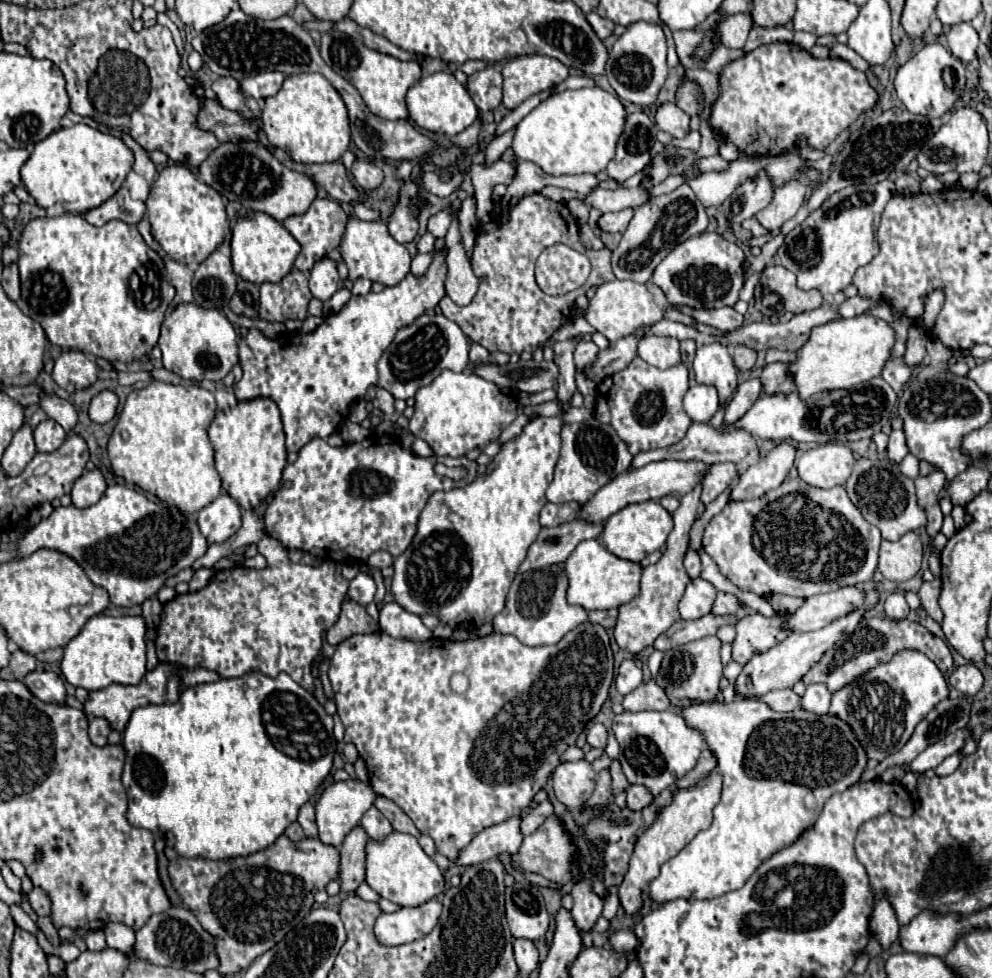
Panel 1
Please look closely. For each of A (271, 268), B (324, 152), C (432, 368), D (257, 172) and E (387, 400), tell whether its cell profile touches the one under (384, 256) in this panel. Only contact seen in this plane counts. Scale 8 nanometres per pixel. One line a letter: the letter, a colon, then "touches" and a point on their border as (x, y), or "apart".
A: apart
B: apart
C: apart
D: apart
E: apart

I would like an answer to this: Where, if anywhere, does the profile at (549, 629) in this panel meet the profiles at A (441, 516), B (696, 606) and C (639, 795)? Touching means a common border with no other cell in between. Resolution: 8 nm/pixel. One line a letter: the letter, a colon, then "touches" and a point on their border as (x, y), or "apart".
A: touches (505, 599)
B: apart
C: apart

